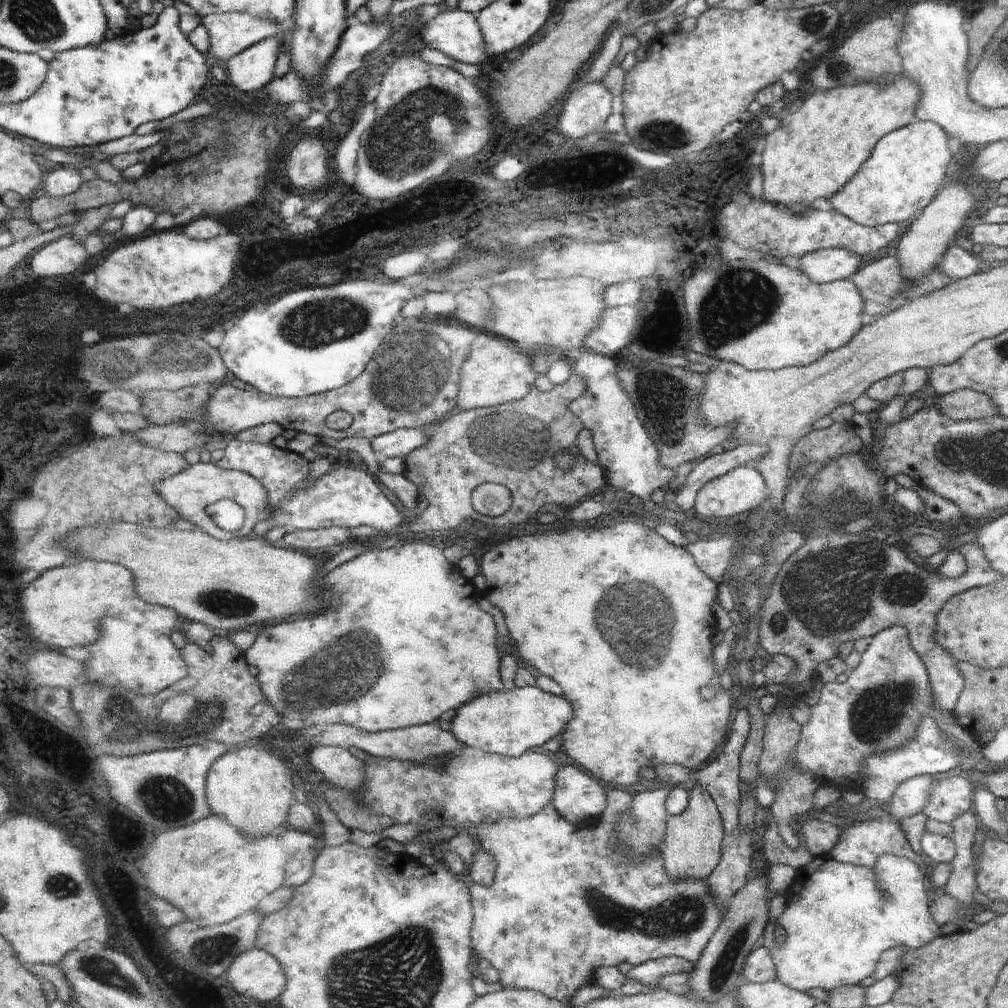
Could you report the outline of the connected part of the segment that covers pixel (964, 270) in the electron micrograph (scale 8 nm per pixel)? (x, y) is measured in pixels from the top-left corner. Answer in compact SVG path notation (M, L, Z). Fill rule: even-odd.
M957 245L950 246L950 250L942 255L937 269L952 280L968 278L972 273L982 270L982 258L973 256Z

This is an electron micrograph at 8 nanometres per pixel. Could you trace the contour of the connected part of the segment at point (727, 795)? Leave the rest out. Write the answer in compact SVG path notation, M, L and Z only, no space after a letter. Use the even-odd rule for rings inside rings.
M736 707L733 721L731 722L731 733L728 742L722 746L722 750L716 755L713 761L706 766L702 766L694 771L687 771L683 766L674 763L660 763L655 766L651 774L660 780L668 783L669 786L676 784L686 787L700 785L703 786L714 798L714 802L720 808L720 817L724 820L724 832L732 834L734 828L739 825L739 802L741 786L740 764L741 753L744 752L745 743L748 741L751 732L751 716L747 709Z

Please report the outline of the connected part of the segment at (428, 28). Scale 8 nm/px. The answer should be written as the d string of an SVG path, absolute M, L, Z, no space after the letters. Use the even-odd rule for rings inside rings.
M442 8L436 17L432 18L428 23L422 23L423 27L419 36L428 44L428 47L446 53L455 61L466 62L466 64L481 66L486 61L493 61L494 58L485 52L485 39L482 36L476 15L460 9L448 10Z

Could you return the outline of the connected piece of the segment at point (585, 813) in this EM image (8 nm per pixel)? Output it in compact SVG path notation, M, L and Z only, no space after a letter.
M563 761L557 770L552 804L571 823L594 818L607 805L602 786L592 780L587 772L582 772L576 765L566 766Z

